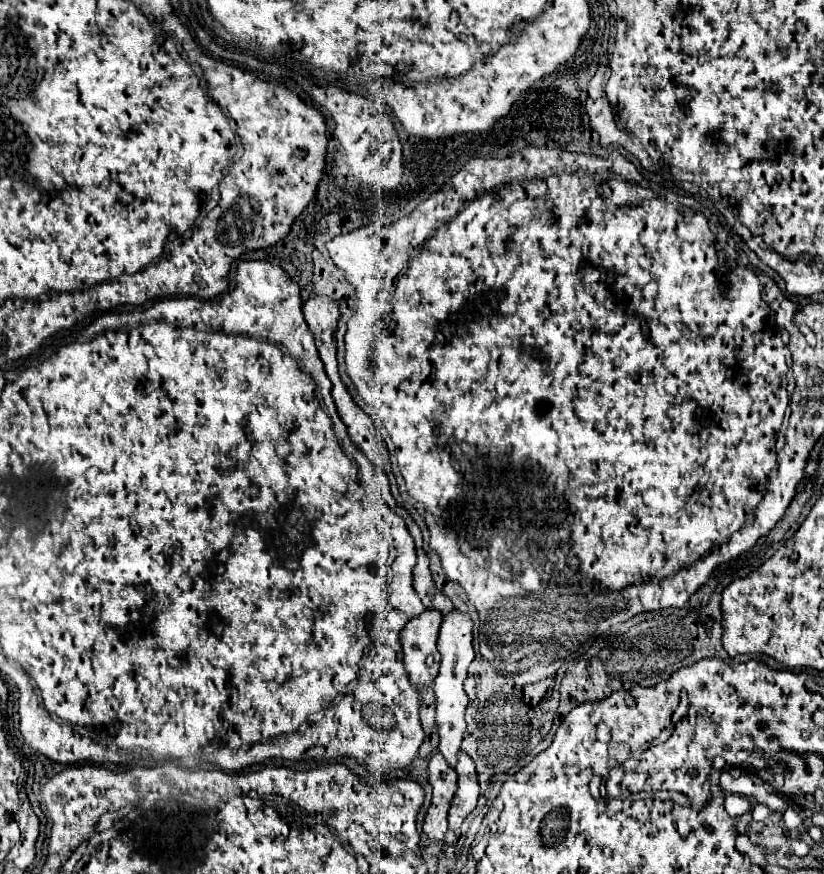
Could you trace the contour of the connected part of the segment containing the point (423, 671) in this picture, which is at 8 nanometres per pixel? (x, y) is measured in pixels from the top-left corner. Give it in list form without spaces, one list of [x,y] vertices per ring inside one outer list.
[[[425,611],[411,619],[401,631],[401,647],[405,655],[403,665],[417,693],[431,687],[439,671],[441,655],[437,651],[437,635],[441,619],[443,615],[439,611]]]

